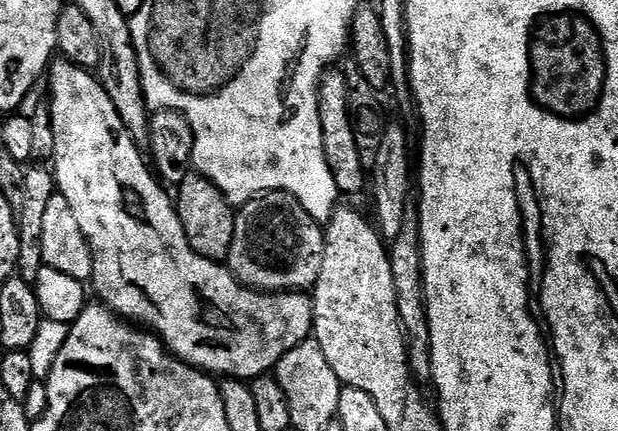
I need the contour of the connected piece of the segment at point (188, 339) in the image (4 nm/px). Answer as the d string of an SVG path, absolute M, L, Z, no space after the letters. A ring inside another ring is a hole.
M66 60L52 61L49 78L50 74L55 185L58 193L69 200L77 224L85 232L93 256L95 271L91 282L99 293L98 301L128 323L158 334L175 357L212 376L250 380L274 371L287 351L312 337L311 298L303 292L253 290L236 280L226 265L193 252L172 195L162 190L164 187L149 169L144 151L139 151L140 143L131 139L98 77Z

